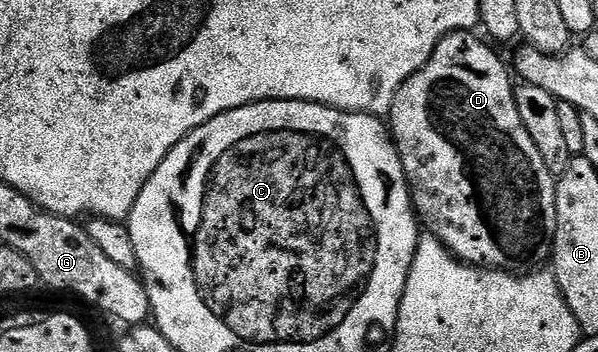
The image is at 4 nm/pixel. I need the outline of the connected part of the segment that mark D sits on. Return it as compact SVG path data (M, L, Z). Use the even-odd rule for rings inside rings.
M451 31L447 36L439 42L437 49L433 49L433 57L429 57L429 61L425 61L425 65L417 73L413 73L413 77L409 77L409 81L405 81L405 85L401 85L401 89L397 89L397 97L393 101L391 106L391 113L389 116L389 130L391 138L395 141L395 148L397 153L401 157L401 165L403 166L403 172L407 178L407 187L411 191L411 206L415 208L416 216L425 228L426 234L432 235L440 239L444 245L451 250L452 256L458 259L460 263L464 265L470 265L472 267L486 267L492 271L509 271L512 273L522 272L524 269L539 269L544 266L543 263L552 258L553 255L553 240L555 237L555 230L557 229L557 197L555 196L555 185L557 182L556 176L549 173L549 169L545 169L545 160L541 158L541 153L537 149L537 145L533 145L533 137L529 137L529 132L525 129L525 124L521 122L521 113L517 113L517 101L515 100L516 84L511 83L513 80L512 72L503 64L503 59L494 51L496 48L492 46L490 42L482 43L481 40L475 36L475 33L471 31Z

